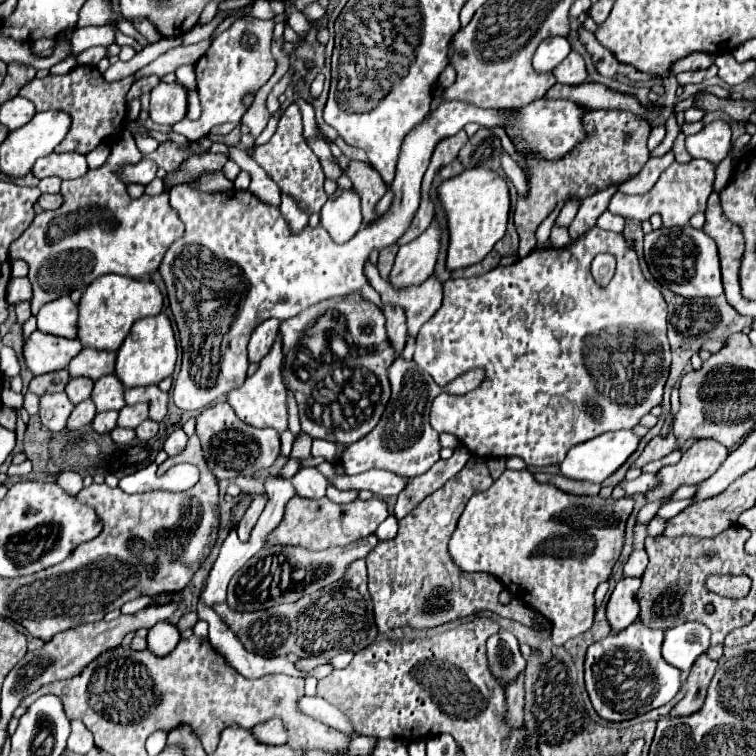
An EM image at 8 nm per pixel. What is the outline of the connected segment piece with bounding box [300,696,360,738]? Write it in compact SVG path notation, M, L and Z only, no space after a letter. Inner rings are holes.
M304 696L300 700L300 710L304 710L306 714L312 714L312 718L318 718L320 722L324 722L326 726L346 734L346 736L360 736L360 732L352 726L350 718L340 712L336 706L328 704L324 698L310 698L310 696Z

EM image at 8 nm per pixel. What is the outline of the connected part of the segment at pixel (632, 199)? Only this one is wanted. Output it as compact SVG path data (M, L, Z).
M692 160L688 164L674 162L662 172L662 176L658 178L658 182L654 184L654 188L650 192L640 194L640 196L628 196L628 194L616 192L608 210L612 214L630 216L640 222L648 220L652 214L660 214L662 224L666 228L684 226L684 224L688 224L692 214L706 210L706 200L712 194L712 184L714 184L714 170L716 170L716 166L712 166L712 162L704 162L704 160Z

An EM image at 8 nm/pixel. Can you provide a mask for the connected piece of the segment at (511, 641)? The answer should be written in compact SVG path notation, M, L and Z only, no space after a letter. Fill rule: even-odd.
M506 630L488 640L488 662L492 674L504 684L510 684L526 668L516 636Z

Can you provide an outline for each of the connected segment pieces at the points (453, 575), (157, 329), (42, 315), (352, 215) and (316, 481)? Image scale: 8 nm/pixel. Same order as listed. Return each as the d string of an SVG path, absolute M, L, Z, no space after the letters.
M472 456L468 464L452 478L444 488L430 494L420 502L408 516L400 520L398 536L390 542L378 542L378 546L368 554L368 590L374 600L374 618L380 632L386 632L396 626L414 626L414 628L432 628L446 624L456 618L476 614L480 610L496 612L502 618L512 618L522 622L528 628L552 630L550 622L540 616L536 620L536 610L530 610L528 604L512 598L510 604L500 604L500 580L492 574L464 574L456 570L456 564L448 558L448 540L456 528L460 514L468 500L492 486L492 476L488 472L486 460Z
M162 312L156 316L140 318L134 326L124 344L118 350L116 358L116 376L126 388L134 386L148 386L148 384L160 384L164 378L172 376L174 366L176 366L178 350L176 350L176 340L174 340L174 330L170 324L170 318Z
M70 296L48 302L38 312L38 330L62 338L78 338L78 304Z
M338 190L324 204L320 218L322 218L322 226L328 230L328 234L332 236L334 242L338 242L338 244L348 242L362 226L358 192Z
M304 468L304 470L298 470L296 476L292 478L292 484L296 488L296 492L302 496L302 498L314 498L314 500L320 500L326 496L326 478L322 478L322 474L316 470L316 468Z

